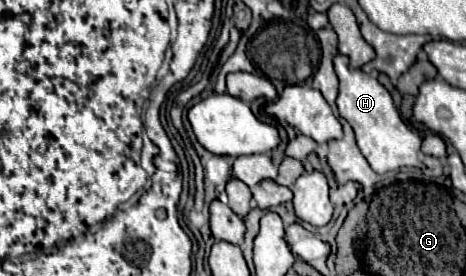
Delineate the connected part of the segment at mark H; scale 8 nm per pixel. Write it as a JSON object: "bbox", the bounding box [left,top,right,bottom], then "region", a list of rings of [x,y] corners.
{"bbox":[334,55,422,173],"region":[[[346,55],[334,57],[334,69],[340,79],[340,93],[336,99],[340,115],[352,125],[356,133],[356,143],[366,157],[368,165],[376,173],[388,173],[400,167],[422,167],[418,157],[420,151],[419,133],[402,121],[397,107],[392,103],[390,93],[380,85],[380,81],[362,69],[350,69]]]}

